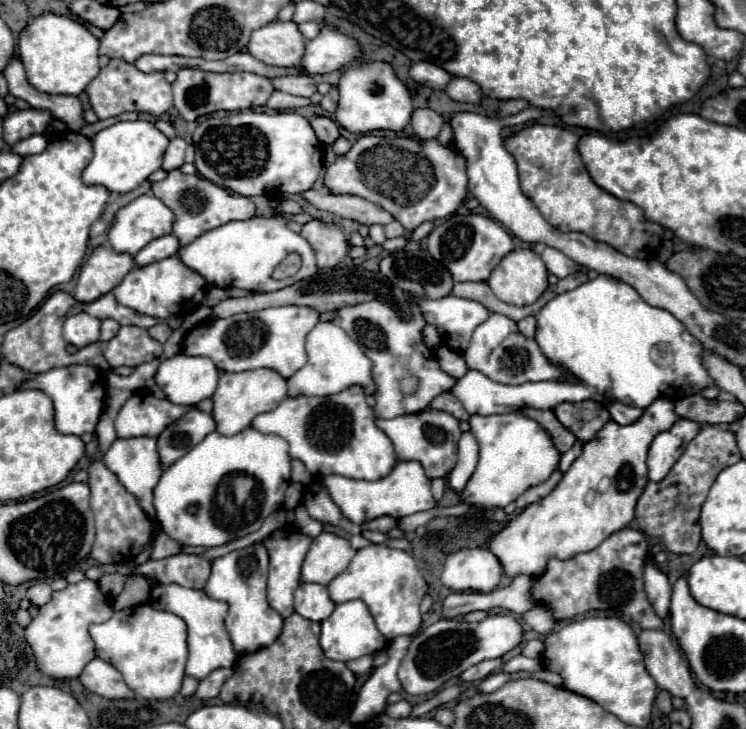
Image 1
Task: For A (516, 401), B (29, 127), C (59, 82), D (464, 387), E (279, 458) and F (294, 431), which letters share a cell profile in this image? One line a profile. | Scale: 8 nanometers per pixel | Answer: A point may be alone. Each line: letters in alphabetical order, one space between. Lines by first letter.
A D
B
C
E
F

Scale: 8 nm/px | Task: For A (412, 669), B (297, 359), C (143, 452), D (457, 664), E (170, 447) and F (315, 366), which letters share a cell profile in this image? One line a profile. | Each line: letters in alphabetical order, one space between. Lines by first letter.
A D
B
C
E
F

